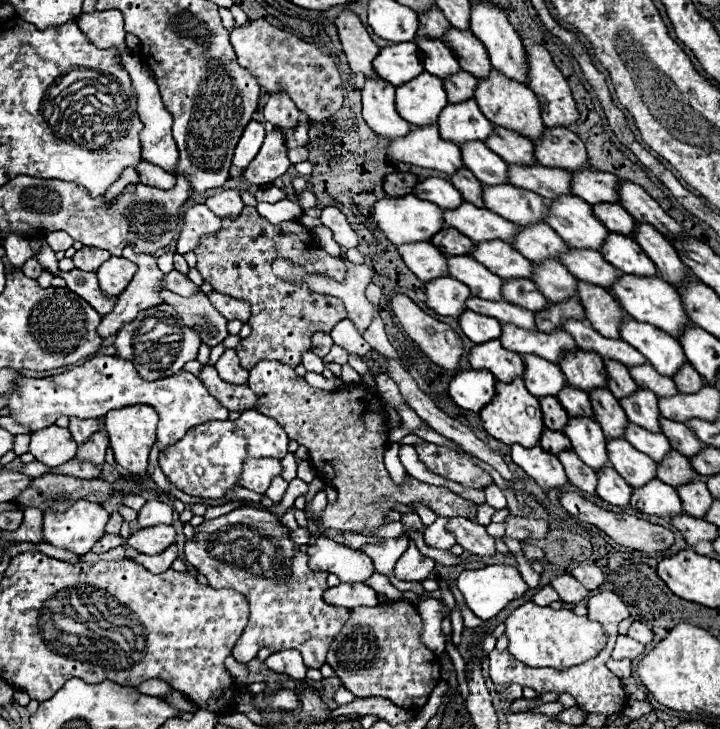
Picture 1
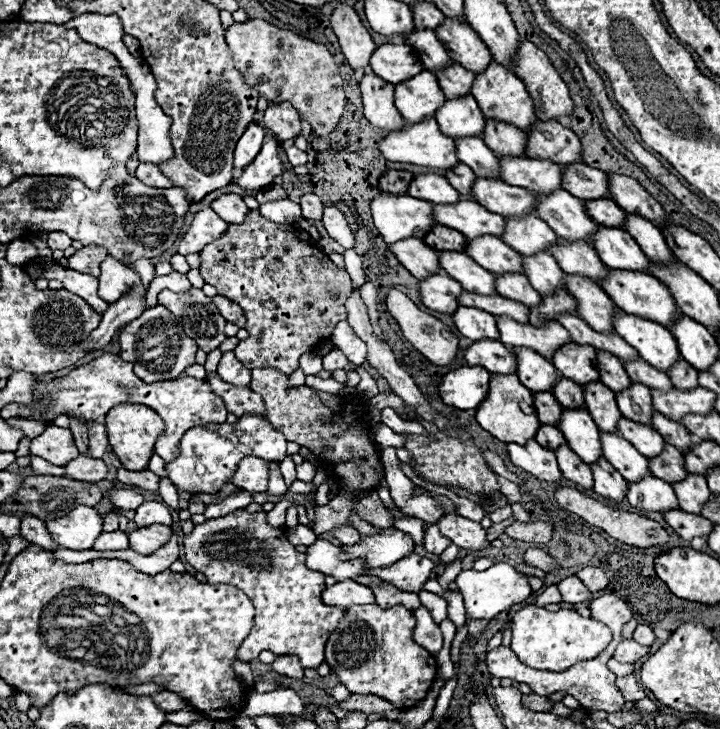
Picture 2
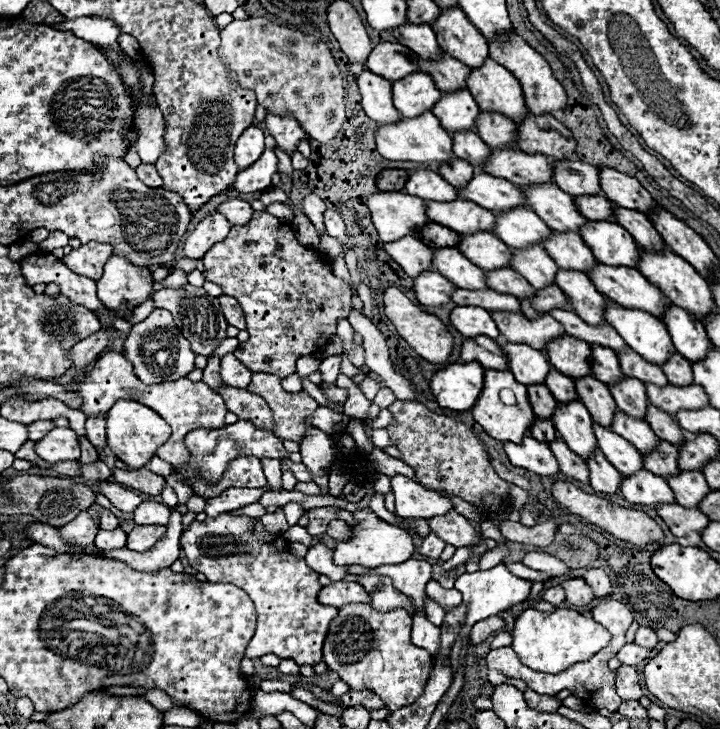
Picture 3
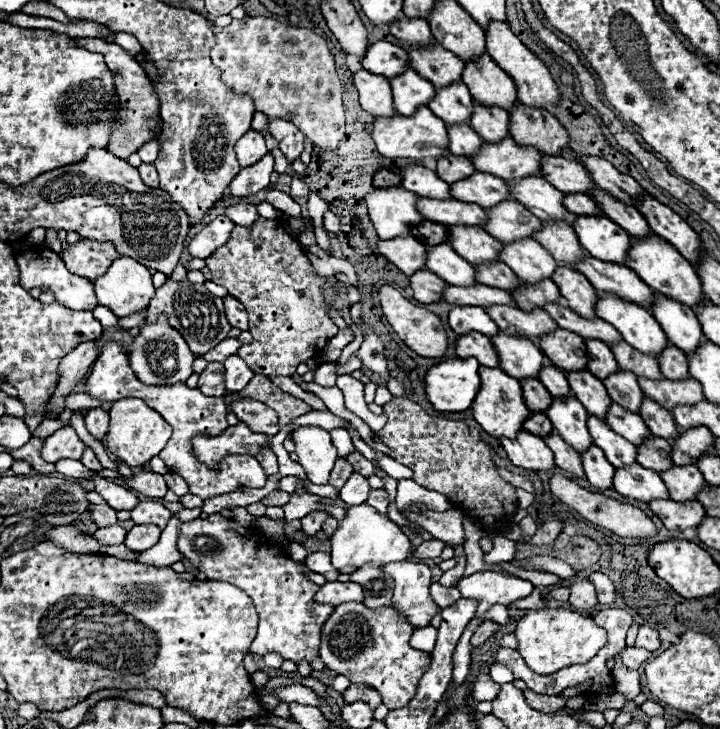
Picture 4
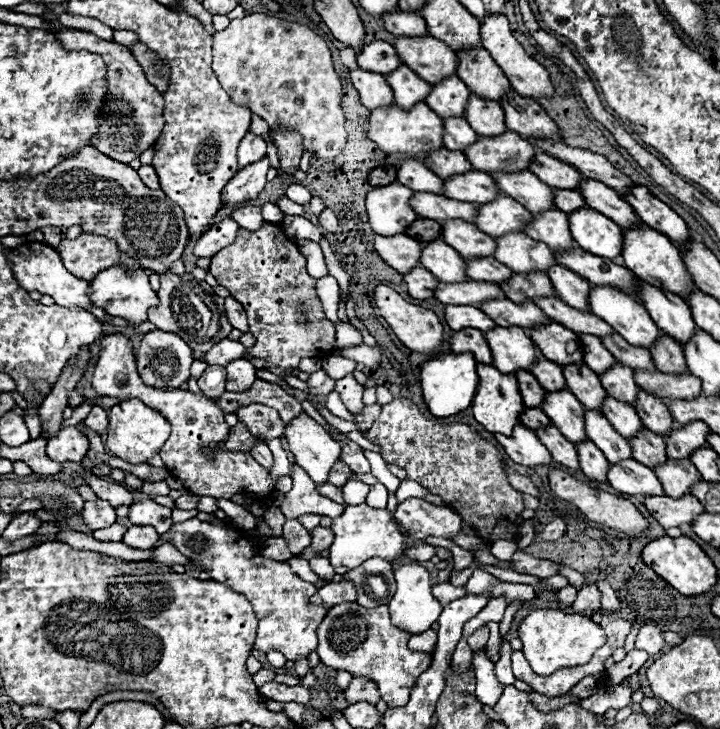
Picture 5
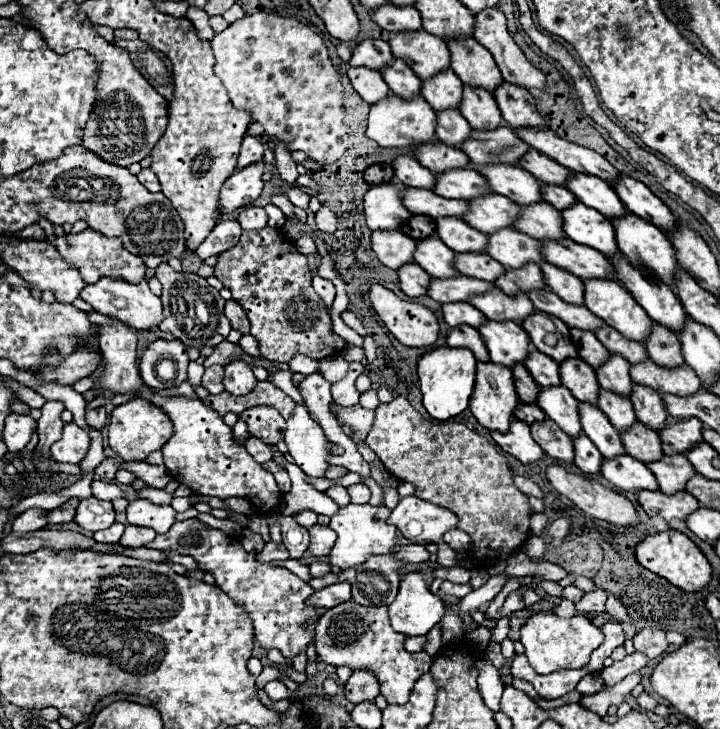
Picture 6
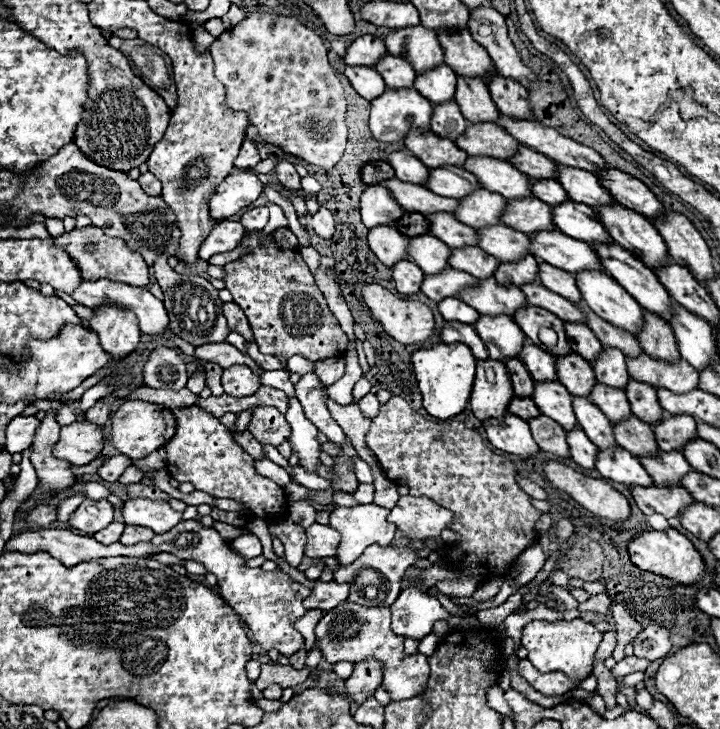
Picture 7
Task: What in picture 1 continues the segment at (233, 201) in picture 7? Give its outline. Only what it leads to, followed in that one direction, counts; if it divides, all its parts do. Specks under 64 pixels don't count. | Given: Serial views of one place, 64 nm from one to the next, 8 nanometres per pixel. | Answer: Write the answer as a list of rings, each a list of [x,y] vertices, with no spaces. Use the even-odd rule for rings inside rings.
[[[278,130],[268,132],[258,156],[244,170],[242,180],[248,186],[264,186],[264,184],[270,184],[272,180],[280,178],[292,166],[286,152],[288,150],[284,146],[282,132],[278,132]]]

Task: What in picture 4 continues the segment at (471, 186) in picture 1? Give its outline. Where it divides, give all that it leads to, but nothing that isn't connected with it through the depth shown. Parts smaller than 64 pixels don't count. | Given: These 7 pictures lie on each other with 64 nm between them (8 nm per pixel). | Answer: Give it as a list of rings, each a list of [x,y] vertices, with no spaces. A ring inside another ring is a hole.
[[[448,154],[444,158],[438,158],[438,176],[446,182],[456,182],[456,180],[462,180],[462,178],[468,178],[476,172],[476,168],[472,166],[472,162],[464,156],[454,156],[454,154]]]

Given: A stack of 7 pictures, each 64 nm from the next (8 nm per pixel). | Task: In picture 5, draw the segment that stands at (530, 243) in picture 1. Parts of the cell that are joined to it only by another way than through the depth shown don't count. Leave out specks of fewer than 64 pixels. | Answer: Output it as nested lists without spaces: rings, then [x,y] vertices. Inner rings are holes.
[[[496,198],[494,202],[486,202],[484,206],[478,206],[478,212],[474,216],[476,228],[490,236],[524,232],[524,226],[530,220],[532,214],[518,202],[512,202],[512,198]]]

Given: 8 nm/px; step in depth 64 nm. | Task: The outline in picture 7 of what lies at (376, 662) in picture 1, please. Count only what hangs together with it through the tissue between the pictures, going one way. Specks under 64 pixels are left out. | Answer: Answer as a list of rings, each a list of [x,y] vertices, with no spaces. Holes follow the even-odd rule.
[[[342,602],[336,610],[328,610],[316,626],[316,642],[322,652],[322,658],[330,664],[336,662],[360,662],[368,656],[384,662],[384,686],[390,692],[392,700],[408,700],[414,694],[420,694],[426,688],[430,666],[424,654],[406,656],[402,642],[404,638],[392,634],[390,630],[390,610],[388,608],[366,608],[352,602]]]

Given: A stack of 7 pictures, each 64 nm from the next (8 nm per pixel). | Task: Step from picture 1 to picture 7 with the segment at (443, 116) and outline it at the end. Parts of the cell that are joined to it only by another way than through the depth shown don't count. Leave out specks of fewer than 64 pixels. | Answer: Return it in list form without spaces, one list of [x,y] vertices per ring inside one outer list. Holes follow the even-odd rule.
[[[442,64],[436,66],[424,74],[416,74],[414,88],[428,98],[432,104],[440,104],[446,100],[454,98],[454,88],[456,88],[456,74],[452,72],[450,66]]]

